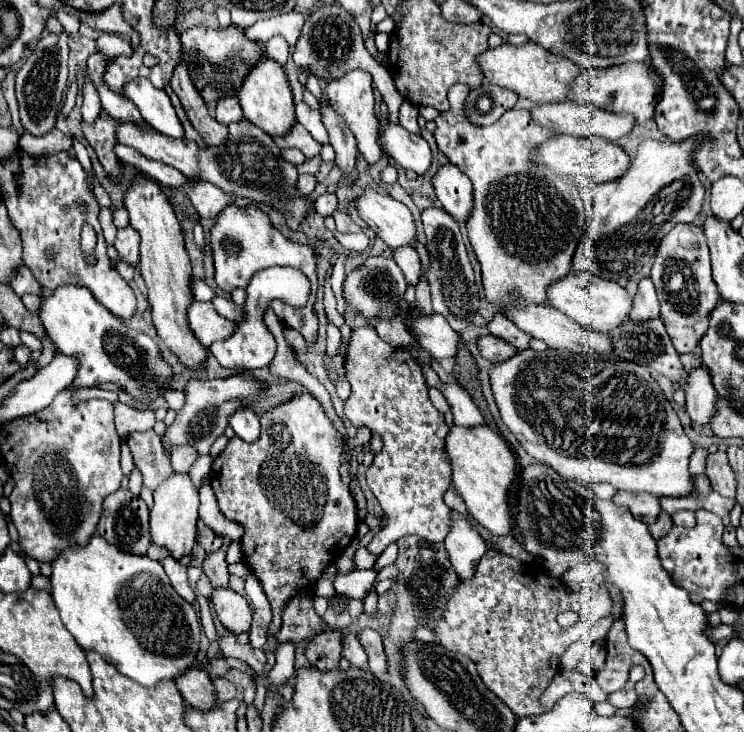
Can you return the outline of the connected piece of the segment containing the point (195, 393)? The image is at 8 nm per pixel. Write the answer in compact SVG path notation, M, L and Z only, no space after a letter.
M251 371L247 373L235 373L225 379L213 379L213 381L189 381L185 395L185 407L177 415L175 423L167 429L167 435L163 439L163 447L169 451L169 445L173 443L193 443L195 447L201 447L201 453L207 455L213 441L223 435L225 427L229 425L229 417L239 409L239 407L251 407L253 403L259 401L261 395L267 393L265 381L257 379Z

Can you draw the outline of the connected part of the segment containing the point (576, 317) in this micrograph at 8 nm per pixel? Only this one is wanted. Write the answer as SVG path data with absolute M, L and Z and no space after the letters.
M569 273L565 279L553 283L549 287L549 301L575 323L599 333L609 333L617 325L623 325L633 307L633 297L619 283L595 277L591 273Z

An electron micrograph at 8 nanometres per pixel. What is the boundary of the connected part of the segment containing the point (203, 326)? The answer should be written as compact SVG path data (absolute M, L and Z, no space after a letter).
M195 301L189 307L187 321L189 321L189 327L193 329L195 337L205 347L209 347L213 341L221 341L221 339L229 337L233 333L233 329L237 327L235 321L229 321L229 319L221 317L215 311L213 303L199 303L199 301Z

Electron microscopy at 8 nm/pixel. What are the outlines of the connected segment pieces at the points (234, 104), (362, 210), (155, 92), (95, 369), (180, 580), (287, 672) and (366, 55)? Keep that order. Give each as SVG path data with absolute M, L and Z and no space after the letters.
M237 97L219 99L215 119L217 119L221 125L229 125L229 123L233 123L233 121L241 121L241 119L243 119L243 111L241 111L241 105L239 105Z
M365 189L365 193L357 199L357 209L361 219L393 249L417 245L415 219L409 207L401 201L375 193L373 189Z
M139 77L127 83L125 97L137 105L143 119L159 133L167 137L175 137L175 139L181 139L185 135L183 125L171 105L169 95L163 89L153 87L149 79Z
M63 285L61 289L55 289L51 297L41 301L39 315L55 347L79 361L77 381L73 381L70 388L75 385L95 387L111 381L125 389L137 403L151 407L155 399L163 397L163 389L173 387L173 369L163 359L157 343L149 335L129 329L121 319L111 315L93 299L89 289L79 285Z
M167 557L167 559L163 559L161 563L163 563L163 567L165 567L167 575L169 575L169 581L171 581L173 589L175 589L185 601L195 603L195 593L191 591L189 579L187 579L187 567L185 567L183 563L175 561L173 557Z
M293 643L279 645L275 649L275 665L269 671L267 681L273 685L285 685L295 675L295 647Z
M333 3L327 5L319 11L315 11L303 25L303 31L297 39L295 51L293 51L293 61L301 67L309 67L317 79L323 81L333 81L337 77L343 77L349 69L362 69L369 71L372 76L374 87L387 101L389 107L389 121L399 123L399 107L403 103L403 97L397 90L393 81L393 75L387 67L378 64L365 47L360 28L357 29L357 21L341 9L341 5Z

